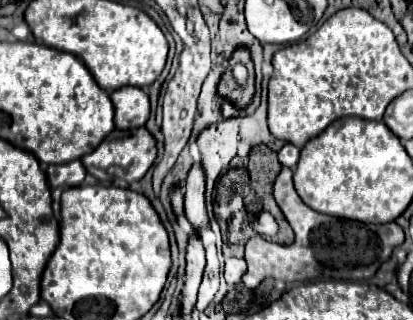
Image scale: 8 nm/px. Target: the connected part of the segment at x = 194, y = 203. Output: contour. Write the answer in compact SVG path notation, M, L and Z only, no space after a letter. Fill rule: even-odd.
M195 164L191 166L185 180L185 204L187 204L187 220L193 224L197 232L207 226L207 210L205 210L205 170Z

